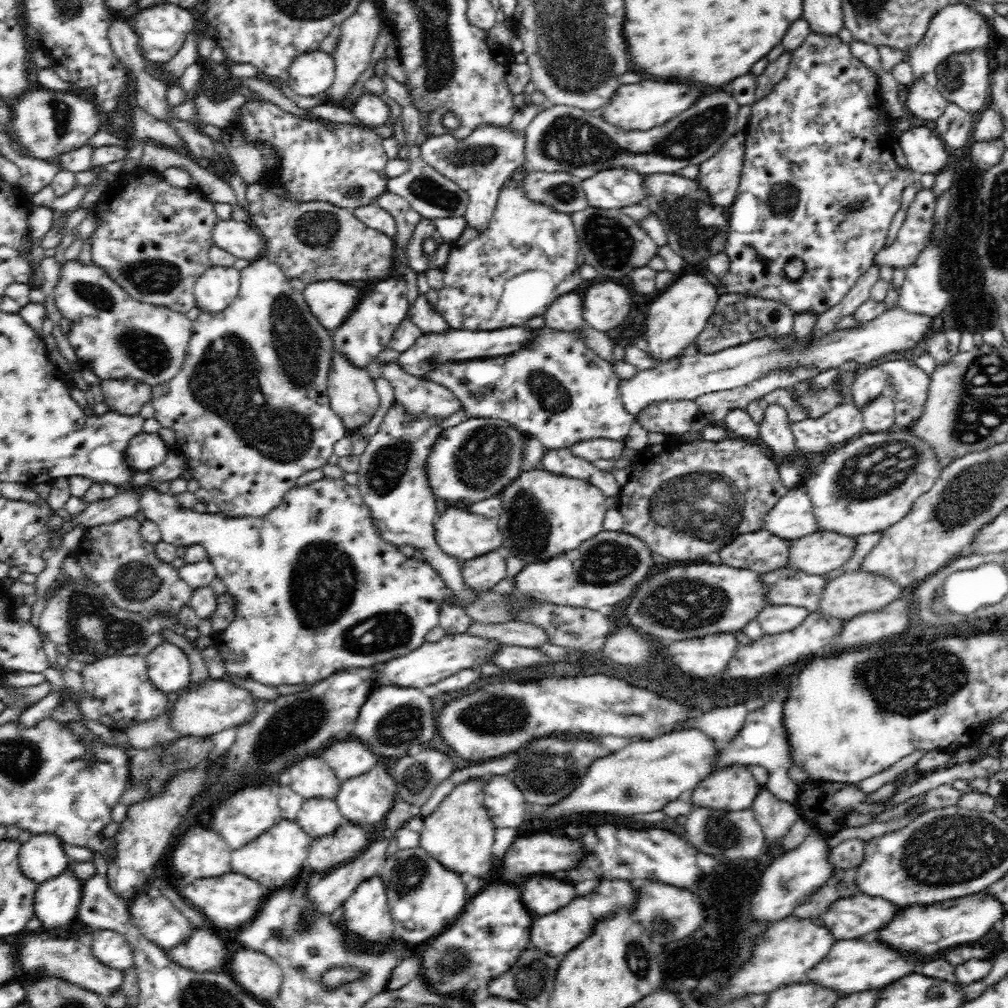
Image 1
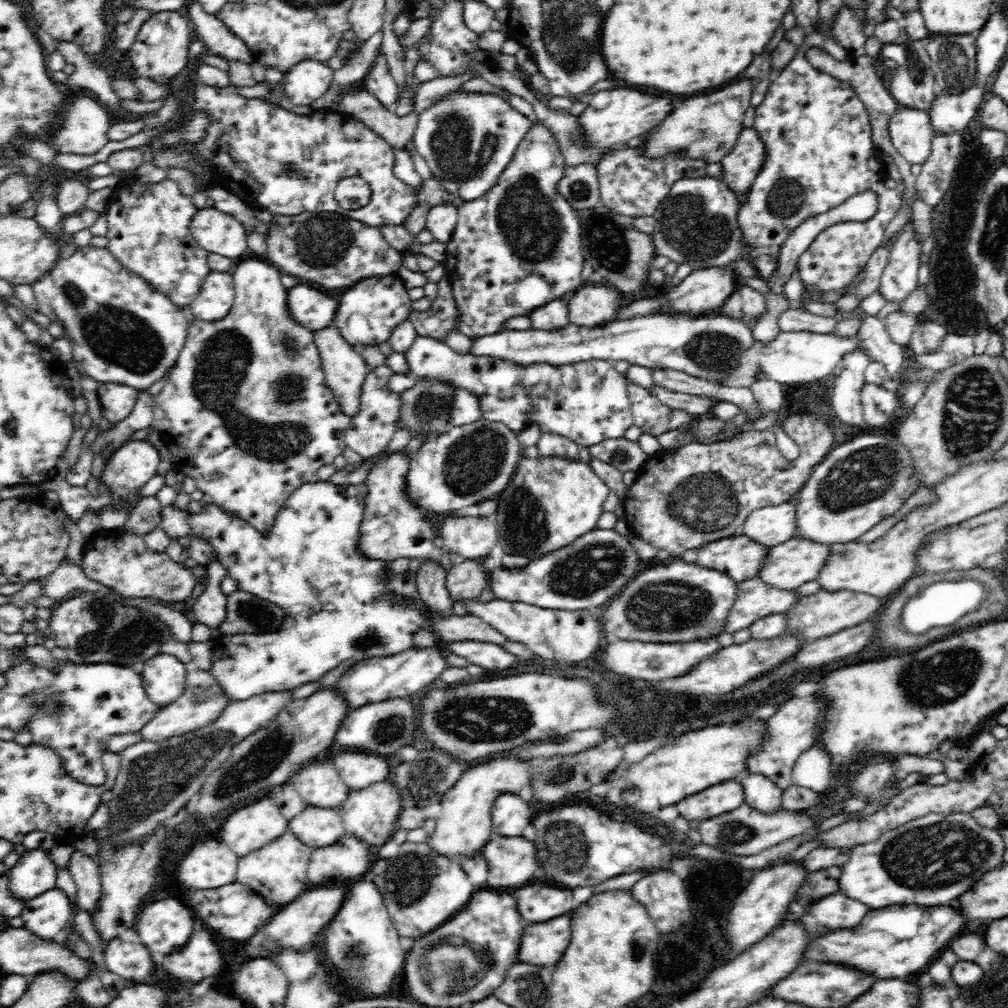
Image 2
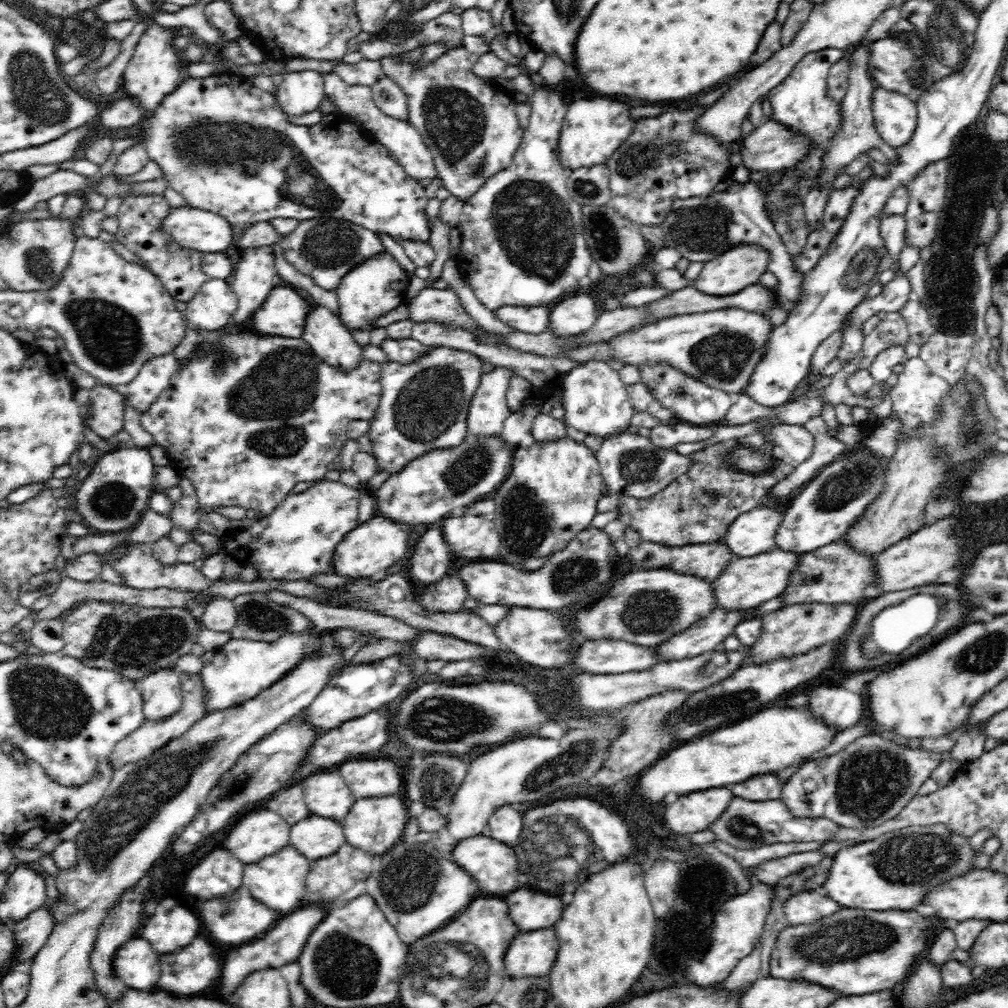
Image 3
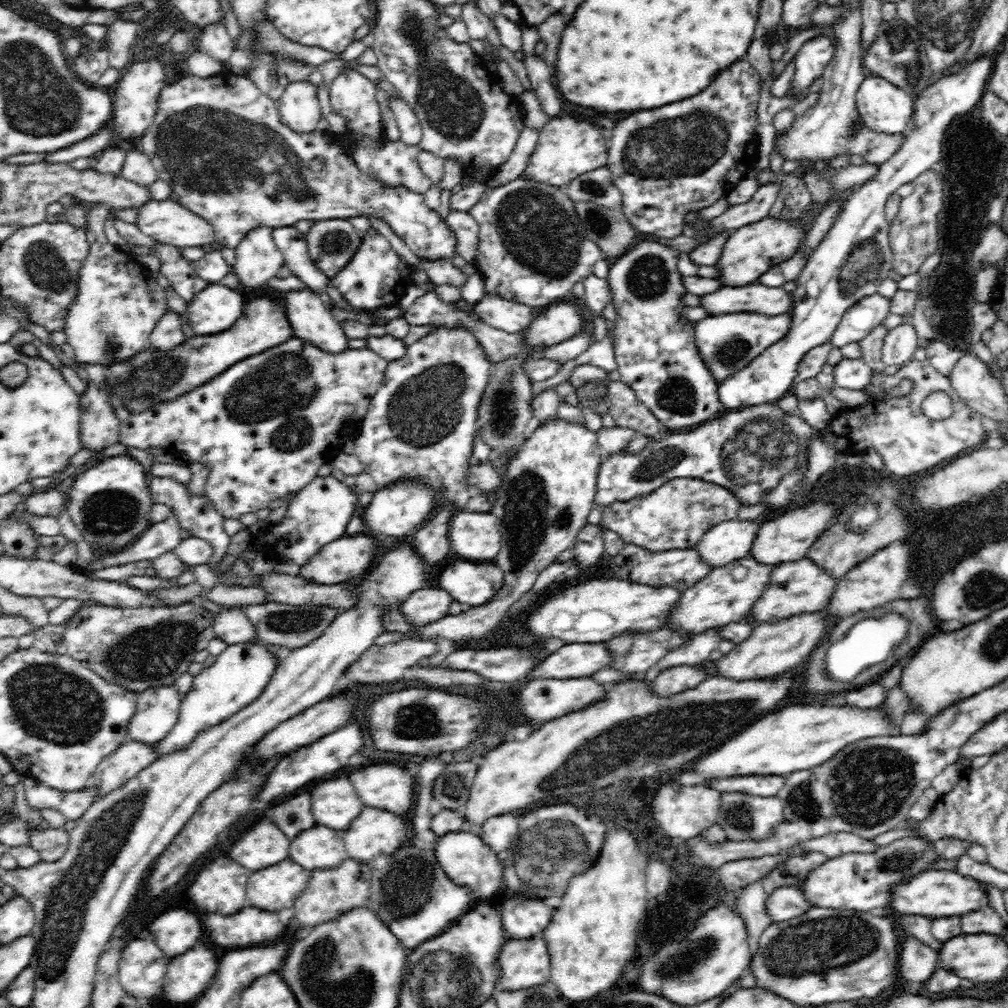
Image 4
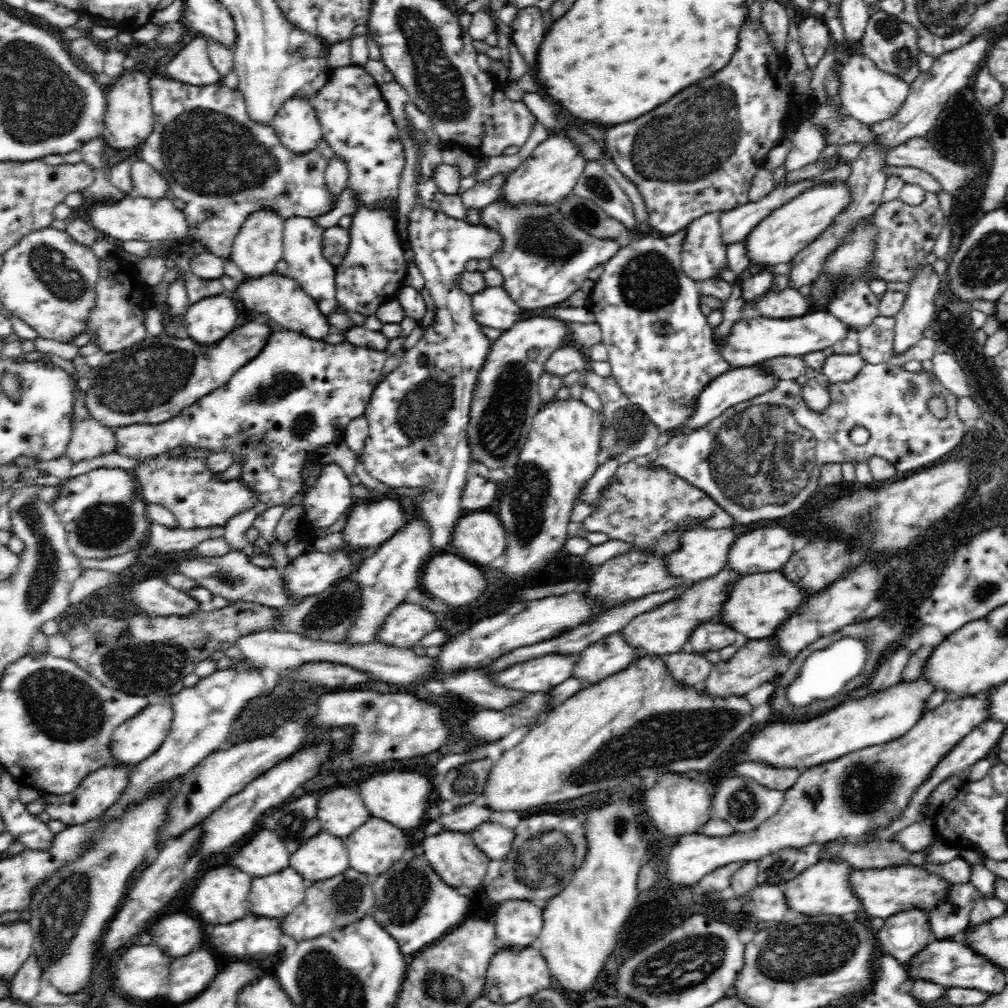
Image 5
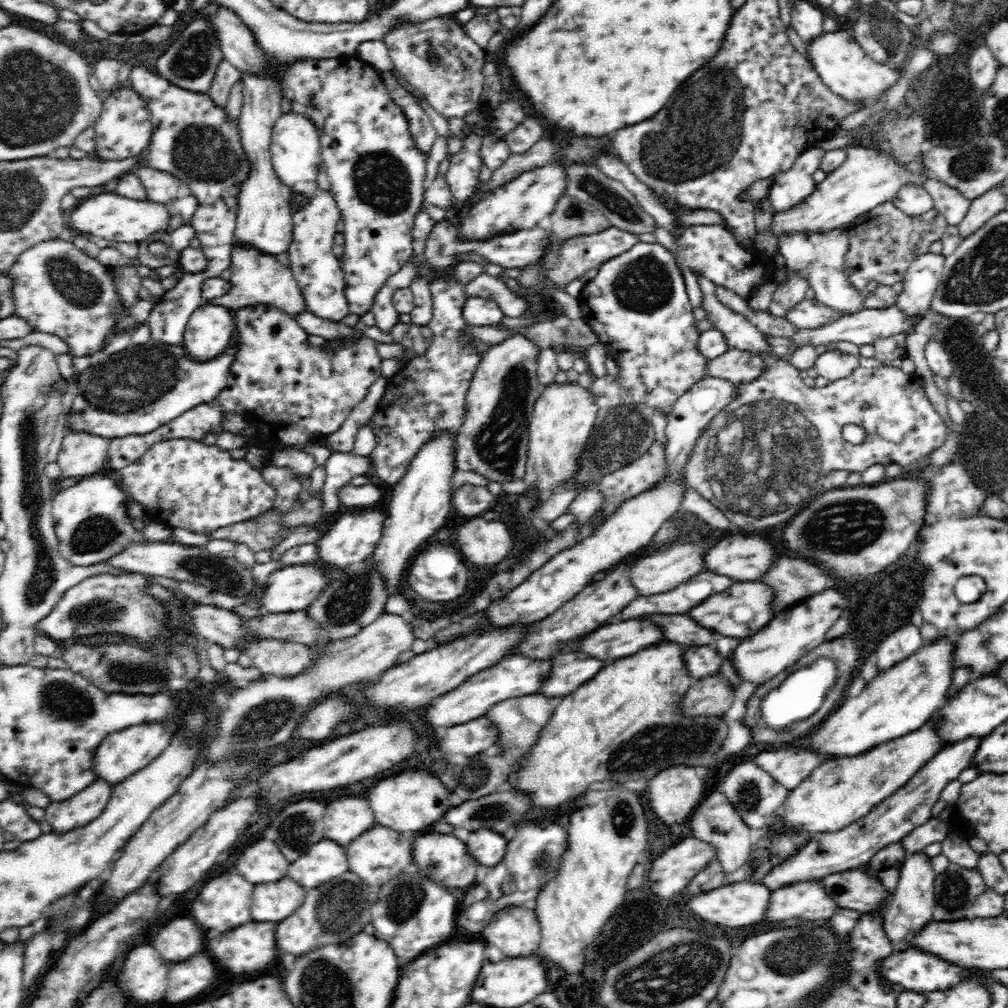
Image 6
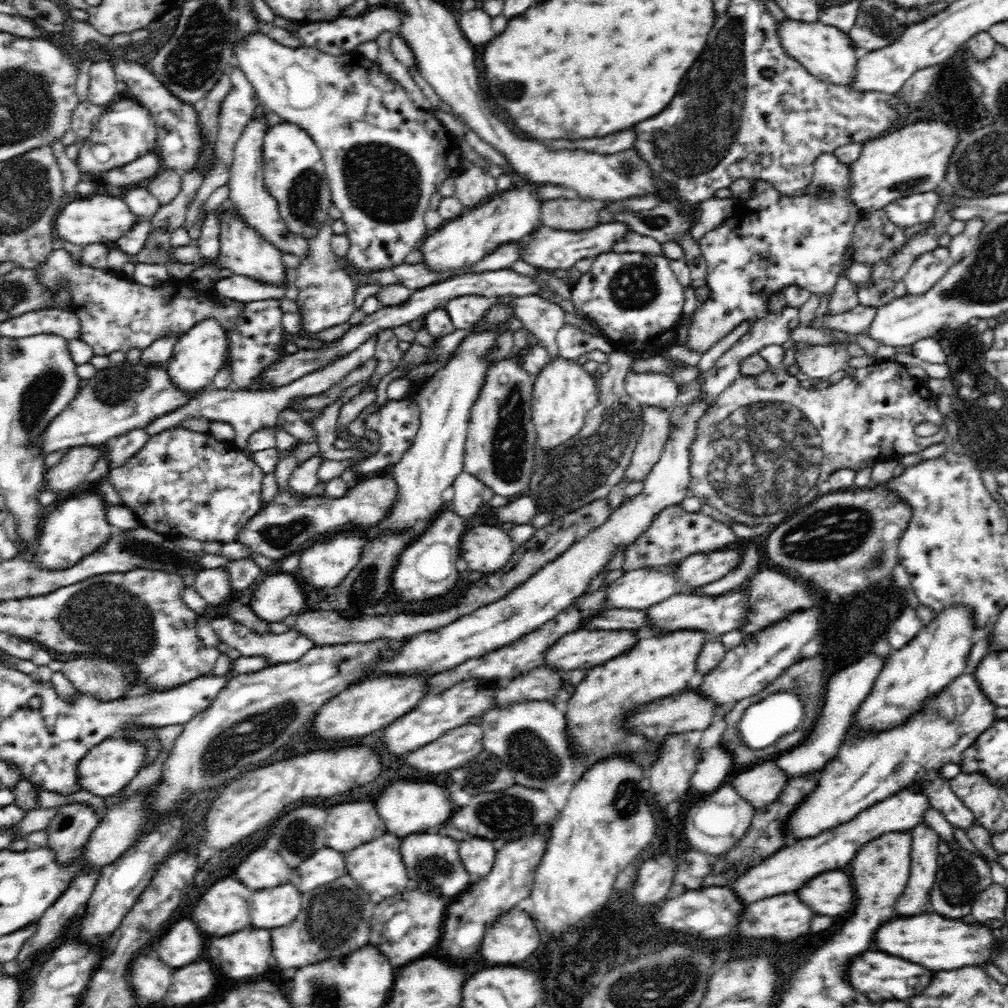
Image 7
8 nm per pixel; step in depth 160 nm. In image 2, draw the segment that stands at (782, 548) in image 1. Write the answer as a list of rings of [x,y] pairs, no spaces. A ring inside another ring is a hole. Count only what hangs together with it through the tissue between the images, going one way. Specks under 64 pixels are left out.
[[[746,535],[721,538],[694,548],[697,558],[694,564],[722,571],[735,582],[743,582],[757,576],[768,548]]]

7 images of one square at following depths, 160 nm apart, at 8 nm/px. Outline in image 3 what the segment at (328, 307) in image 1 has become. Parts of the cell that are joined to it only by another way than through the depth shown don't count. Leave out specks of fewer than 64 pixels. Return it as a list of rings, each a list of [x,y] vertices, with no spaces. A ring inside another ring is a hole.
[[[275,286],[260,308],[254,310],[252,318],[236,324],[234,329],[250,331],[262,337],[300,338],[310,306],[292,286]]]

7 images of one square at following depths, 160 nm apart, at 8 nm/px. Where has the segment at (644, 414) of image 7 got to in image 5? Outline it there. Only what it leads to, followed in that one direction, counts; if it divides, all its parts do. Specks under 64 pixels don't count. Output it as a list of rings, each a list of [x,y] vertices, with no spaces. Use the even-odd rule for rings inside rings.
[[[625,461],[618,466],[616,473],[610,478],[606,487],[600,492],[601,498],[595,510],[587,517],[584,528],[588,532],[604,532],[610,538],[623,540],[628,544],[633,544],[635,548],[652,548],[656,554],[668,554],[680,546],[682,530],[686,530],[686,525],[696,525],[712,517],[714,508],[719,506],[702,489],[686,483],[676,474],[670,473],[668,469],[656,467],[649,464],[640,466],[638,462]]]

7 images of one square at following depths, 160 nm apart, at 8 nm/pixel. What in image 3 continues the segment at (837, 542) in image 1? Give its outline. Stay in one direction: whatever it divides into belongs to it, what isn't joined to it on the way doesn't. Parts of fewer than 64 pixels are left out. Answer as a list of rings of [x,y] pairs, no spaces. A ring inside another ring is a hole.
[[[774,549],[756,556],[737,557],[728,562],[720,576],[710,583],[714,593],[714,609],[746,611],[760,606],[761,602],[777,598],[778,594],[785,592],[798,556],[790,551]]]

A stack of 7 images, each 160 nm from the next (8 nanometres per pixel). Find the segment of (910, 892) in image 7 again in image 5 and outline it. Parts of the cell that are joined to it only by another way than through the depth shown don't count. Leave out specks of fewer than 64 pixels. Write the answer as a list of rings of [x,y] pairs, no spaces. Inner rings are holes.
[[[921,906],[890,916],[873,934],[880,950],[890,953],[903,966],[922,948],[938,941],[930,929],[929,913]]]

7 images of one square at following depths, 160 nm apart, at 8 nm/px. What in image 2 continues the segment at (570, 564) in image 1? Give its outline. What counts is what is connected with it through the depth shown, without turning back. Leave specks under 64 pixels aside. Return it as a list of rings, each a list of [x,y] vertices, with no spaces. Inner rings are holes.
[[[594,529],[568,546],[546,553],[537,559],[532,559],[525,568],[506,568],[501,566],[488,570],[490,591],[496,599],[505,601],[520,601],[529,605],[538,605],[543,609],[558,610],[586,610],[588,608],[600,608],[608,600],[616,597],[636,576],[636,570],[640,570],[641,558],[636,557],[634,548],[626,541],[627,536],[618,534],[614,529]]]

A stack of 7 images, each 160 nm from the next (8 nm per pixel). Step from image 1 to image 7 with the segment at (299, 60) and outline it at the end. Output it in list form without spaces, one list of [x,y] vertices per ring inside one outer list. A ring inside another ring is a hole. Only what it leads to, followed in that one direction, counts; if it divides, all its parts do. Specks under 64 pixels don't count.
[[[279,123],[270,127],[264,136],[262,161],[264,189],[278,201],[278,215],[288,231],[306,240],[322,232],[332,222],[328,209],[333,202],[323,158],[314,139],[294,123]]]

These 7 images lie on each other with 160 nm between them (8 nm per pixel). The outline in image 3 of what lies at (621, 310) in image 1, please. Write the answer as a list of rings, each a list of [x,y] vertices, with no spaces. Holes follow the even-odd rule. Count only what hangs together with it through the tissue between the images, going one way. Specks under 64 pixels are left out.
[[[595,291],[560,301],[550,309],[547,330],[557,337],[578,335],[588,330],[601,314]]]

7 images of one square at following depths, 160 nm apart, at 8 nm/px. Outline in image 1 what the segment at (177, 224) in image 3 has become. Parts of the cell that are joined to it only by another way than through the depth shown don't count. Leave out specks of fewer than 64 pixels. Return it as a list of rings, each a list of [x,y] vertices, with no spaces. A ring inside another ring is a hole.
[[[216,218],[212,228],[213,246],[222,248],[237,259],[255,260],[265,249],[263,237],[255,226],[233,219]]]

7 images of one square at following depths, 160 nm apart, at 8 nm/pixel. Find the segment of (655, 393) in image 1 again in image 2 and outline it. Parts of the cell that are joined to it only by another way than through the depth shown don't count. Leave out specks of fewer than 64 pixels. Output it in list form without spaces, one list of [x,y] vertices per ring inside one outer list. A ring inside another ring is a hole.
[[[810,331],[800,332],[781,332],[772,342],[760,343],[756,341],[751,349],[745,350],[741,354],[739,367],[729,374],[729,377],[723,382],[728,387],[749,387],[756,374],[765,372],[770,380],[775,380],[781,386],[789,386],[812,380],[820,380],[836,366],[840,366],[842,356],[854,348],[860,348],[860,343],[856,336],[838,337],[838,335],[818,334]]]

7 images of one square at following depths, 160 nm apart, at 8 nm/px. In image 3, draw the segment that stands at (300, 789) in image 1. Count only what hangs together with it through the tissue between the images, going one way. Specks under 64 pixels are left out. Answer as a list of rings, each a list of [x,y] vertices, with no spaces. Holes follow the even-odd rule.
[[[338,772],[313,774],[299,784],[310,814],[334,819],[339,823],[344,820],[357,799]]]

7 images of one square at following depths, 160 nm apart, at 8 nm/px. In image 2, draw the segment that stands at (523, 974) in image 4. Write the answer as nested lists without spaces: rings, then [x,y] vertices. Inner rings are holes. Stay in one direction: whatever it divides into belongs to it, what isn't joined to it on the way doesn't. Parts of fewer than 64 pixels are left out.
[[[570,916],[529,924],[522,934],[517,963],[531,966],[556,964],[570,945]]]

